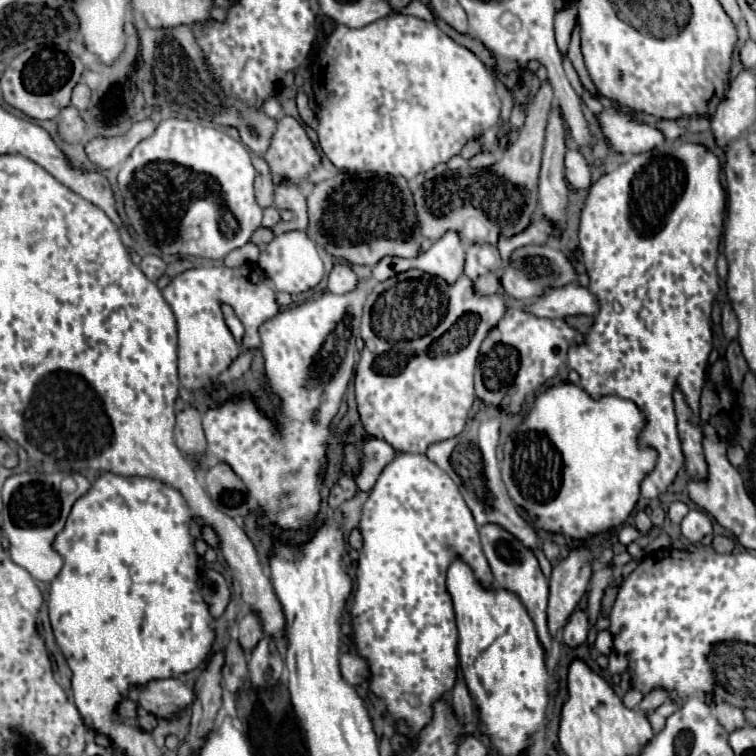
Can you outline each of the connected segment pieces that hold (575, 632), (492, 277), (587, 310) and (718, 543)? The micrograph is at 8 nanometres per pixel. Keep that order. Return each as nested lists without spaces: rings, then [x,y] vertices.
[[[577,607],[563,627],[563,641],[569,647],[577,647],[587,639],[587,633],[589,633],[589,615],[585,609]]]
[[[485,273],[475,281],[475,289],[481,295],[493,295],[499,291],[499,287],[501,287],[501,281],[499,281],[497,273]]]
[[[569,283],[569,287],[559,287],[525,305],[525,311],[535,313],[537,317],[547,319],[567,319],[577,315],[591,315],[595,317],[599,311],[597,297],[579,283]]]
[[[715,537],[713,539],[713,549],[717,553],[731,553],[733,547],[735,547],[735,541],[729,539],[729,537]]]

